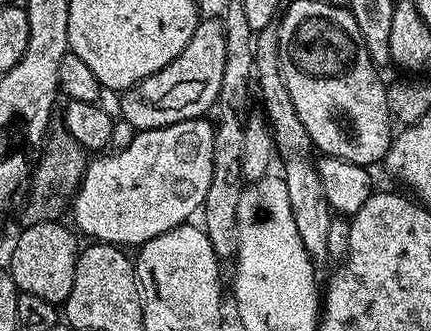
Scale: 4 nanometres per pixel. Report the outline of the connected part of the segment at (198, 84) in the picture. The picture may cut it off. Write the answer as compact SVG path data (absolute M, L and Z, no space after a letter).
M199 18L192 41L171 63L164 65L152 77L144 77L135 87L121 92L121 118L135 127L136 131L151 131L157 127L167 127L180 121L201 119L206 110L218 102L220 85L224 81L224 57L226 56L226 34L221 18Z

